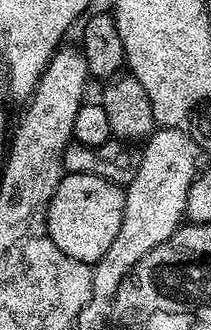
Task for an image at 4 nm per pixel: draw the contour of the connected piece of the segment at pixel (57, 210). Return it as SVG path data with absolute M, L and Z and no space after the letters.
M65 175L48 204L48 233L58 250L83 264L95 265L102 258L102 254L110 250L110 242L118 238L125 195L125 189L121 185L112 184L97 176Z

